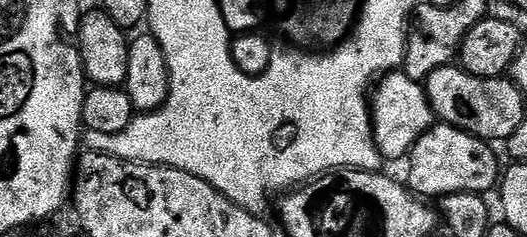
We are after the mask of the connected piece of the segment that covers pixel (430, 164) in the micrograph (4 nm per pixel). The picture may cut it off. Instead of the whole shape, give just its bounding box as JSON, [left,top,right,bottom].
[410,122,500,197]

